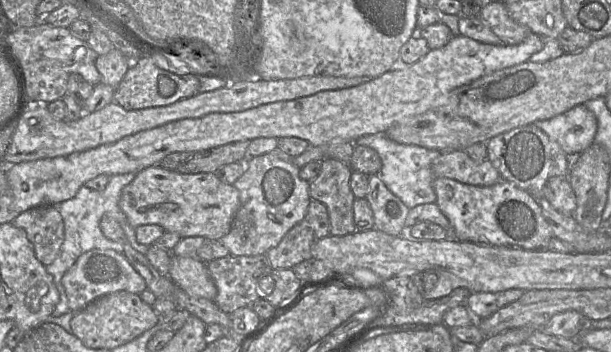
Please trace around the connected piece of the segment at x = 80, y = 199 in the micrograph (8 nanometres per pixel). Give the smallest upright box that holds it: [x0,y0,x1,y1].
[46,172,148,318]

